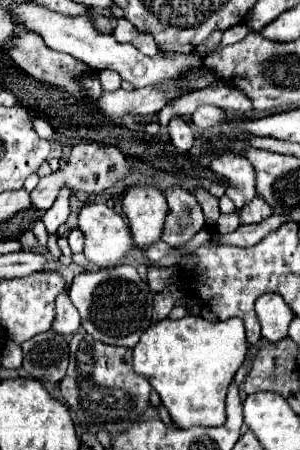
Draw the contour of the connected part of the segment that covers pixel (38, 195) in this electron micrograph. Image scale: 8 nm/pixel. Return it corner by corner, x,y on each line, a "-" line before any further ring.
76,144
70,148
68,154
68,162
66,168
52,172
50,176
40,178
40,184
32,190
32,206
36,210
48,210
54,200
58,198
60,188
68,186
74,192
84,192
84,194
100,194
108,188
112,188
116,182
120,182
124,178
126,172
130,172
132,168
128,166
128,154
124,154
120,148
116,146
106,146
106,144

